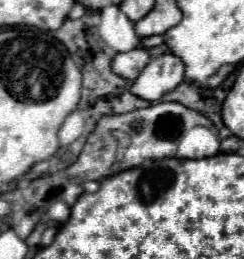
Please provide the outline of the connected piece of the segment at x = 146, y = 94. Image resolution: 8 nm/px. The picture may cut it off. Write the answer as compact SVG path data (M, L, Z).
M171 52L153 58L133 84L133 94L143 100L157 102L163 94L185 80L185 64Z

